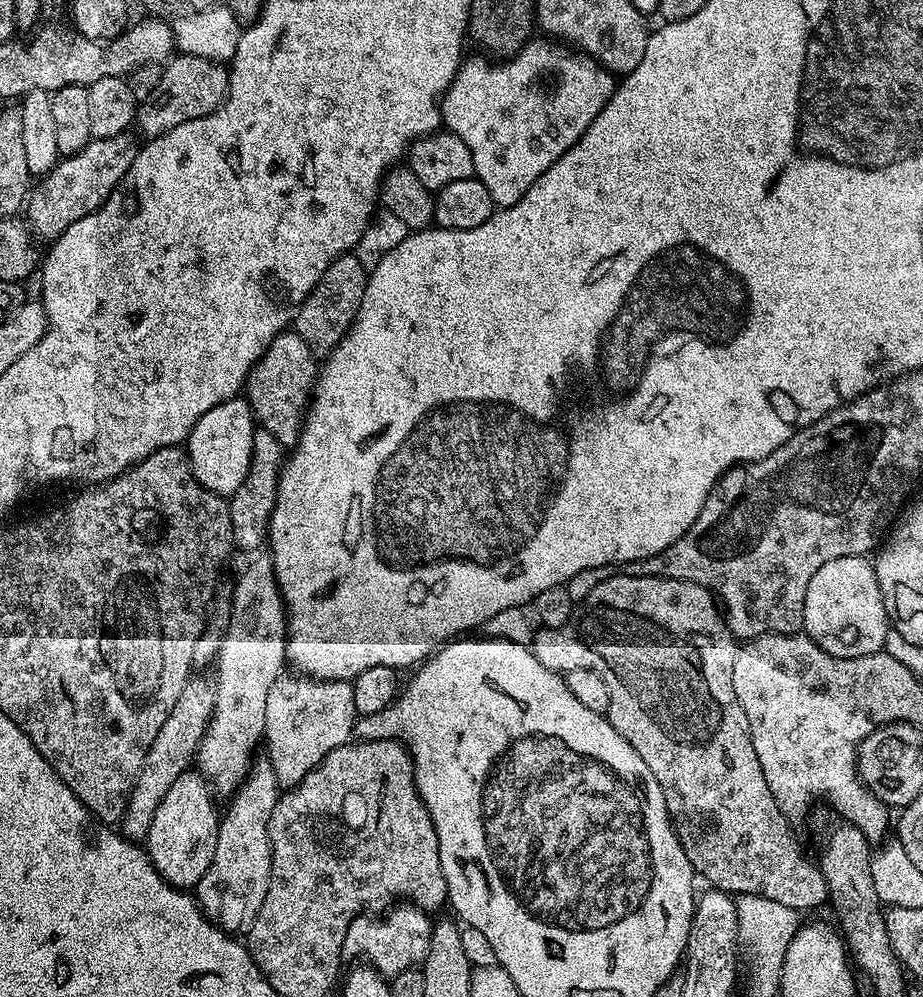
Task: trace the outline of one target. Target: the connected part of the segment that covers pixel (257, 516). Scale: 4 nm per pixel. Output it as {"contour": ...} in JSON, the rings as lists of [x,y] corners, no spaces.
{"contour":[[[257,427],[255,434],[252,435],[252,457],[248,467],[248,477],[244,479],[242,486],[238,486],[238,490],[234,490],[234,494],[228,500],[232,542],[237,549],[245,548],[248,554],[252,554],[265,547],[270,514],[278,498],[280,470],[285,458],[285,449],[274,438],[274,434]]]}

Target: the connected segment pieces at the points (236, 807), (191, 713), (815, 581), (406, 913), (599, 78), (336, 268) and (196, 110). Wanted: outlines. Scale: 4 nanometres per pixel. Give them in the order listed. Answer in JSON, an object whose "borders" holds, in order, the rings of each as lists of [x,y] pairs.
{"borders":[[[[256,758],[252,761],[252,769],[248,776],[240,783],[239,788],[232,793],[227,801],[228,809],[223,809],[218,830],[218,842],[214,846],[214,858],[196,883],[194,895],[204,917],[211,920],[217,928],[224,929],[229,934],[246,934],[252,929],[254,918],[258,918],[258,910],[262,910],[262,902],[266,902],[266,890],[270,886],[270,814],[274,814],[274,806],[282,794],[280,783],[274,774],[267,758]]],[[[199,674],[193,675],[178,694],[178,702],[174,702],[174,710],[162,722],[162,730],[158,730],[150,750],[140,767],[140,773],[132,782],[132,791],[129,792],[122,821],[122,835],[133,842],[144,842],[148,839],[150,822],[154,822],[154,810],[158,810],[158,802],[166,798],[170,786],[178,782],[183,772],[189,771],[193,763],[196,750],[204,737],[206,726],[212,717],[214,710],[214,698],[216,697],[216,685]]],[[[863,556],[834,558],[834,562],[826,562],[826,566],[810,578],[810,586],[806,586],[803,631],[818,647],[826,650],[826,654],[834,654],[838,658],[858,658],[883,649],[890,631],[890,621],[871,559]]],[[[404,902],[379,918],[373,918],[368,914],[356,916],[352,925],[348,927],[343,955],[365,956],[368,959],[365,961],[381,976],[391,978],[402,974],[402,970],[423,965],[428,957],[428,943],[431,937],[429,913],[421,911],[411,902]]],[[[550,38],[536,39],[529,39],[516,55],[507,57],[503,62],[492,62],[496,64],[465,59],[440,101],[443,127],[456,133],[462,142],[466,142],[466,146],[470,146],[475,179],[490,190],[490,198],[497,209],[514,206],[514,202],[518,202],[522,194],[526,194],[526,190],[538,182],[543,172],[550,170],[550,166],[554,166],[554,162],[558,162],[566,150],[581,140],[590,122],[598,118],[617,86],[613,73],[591,56],[585,56],[570,46],[557,46]]],[[[354,254],[339,256],[322,274],[314,290],[305,298],[296,314],[294,331],[310,346],[310,350],[320,358],[327,357],[335,350],[338,342],[348,332],[360,309],[362,294],[368,285],[369,269]]],[[[176,54],[163,65],[163,70],[158,86],[154,86],[153,92],[145,100],[139,101],[136,110],[134,124],[137,129],[140,127],[145,132],[145,137],[161,136],[163,132],[174,130],[174,126],[182,126],[182,122],[190,122],[194,118],[210,114],[228,95],[228,68],[221,61]]]]}

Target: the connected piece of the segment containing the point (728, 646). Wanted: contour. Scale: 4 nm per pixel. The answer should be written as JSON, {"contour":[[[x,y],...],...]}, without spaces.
{"contour":[[[613,574],[594,590],[584,600],[579,601],[578,607],[573,611],[572,617],[561,628],[541,627],[532,641],[531,650],[550,670],[558,673],[566,673],[570,670],[594,670],[599,674],[602,682],[606,682],[606,690],[610,690],[610,706],[606,713],[609,722],[638,750],[638,758],[650,766],[650,774],[658,778],[658,786],[662,786],[662,798],[666,802],[668,817],[672,820],[672,829],[676,831],[678,842],[690,858],[690,866],[693,873],[705,876],[713,889],[729,894],[743,894],[746,896],[765,896],[770,902],[782,902],[782,906],[790,906],[796,912],[807,914],[811,908],[820,908],[829,903],[828,883],[819,867],[812,864],[800,853],[800,846],[796,842],[796,836],[792,833],[793,825],[778,810],[778,802],[774,802],[774,794],[770,794],[770,786],[766,786],[766,778],[762,774],[762,766],[758,762],[758,754],[754,754],[754,742],[750,738],[750,722],[746,722],[746,714],[734,694],[734,678],[732,667],[736,657],[738,641],[728,628],[728,623],[722,615],[721,605],[712,589],[704,588],[694,582],[685,580],[671,580],[665,576],[622,576]]]}

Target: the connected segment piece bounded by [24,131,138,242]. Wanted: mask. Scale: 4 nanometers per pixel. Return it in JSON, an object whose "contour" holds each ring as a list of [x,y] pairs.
{"contour":[[[131,131],[114,134],[114,138],[94,138],[78,154],[65,156],[31,189],[24,207],[29,229],[45,242],[57,239],[82,217],[96,212],[107,202],[112,191],[130,170],[138,151],[138,143]]]}

